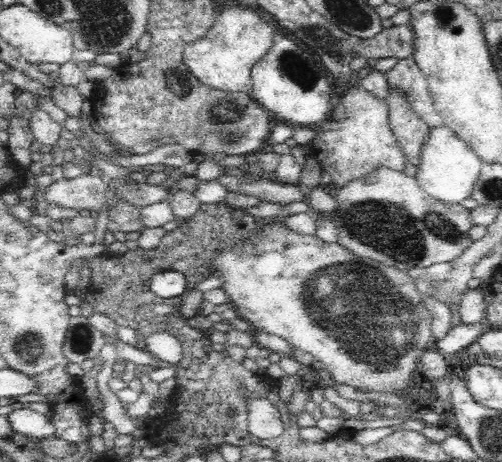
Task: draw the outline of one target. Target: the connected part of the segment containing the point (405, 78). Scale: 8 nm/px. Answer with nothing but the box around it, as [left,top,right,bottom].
[385,57,443,127]

